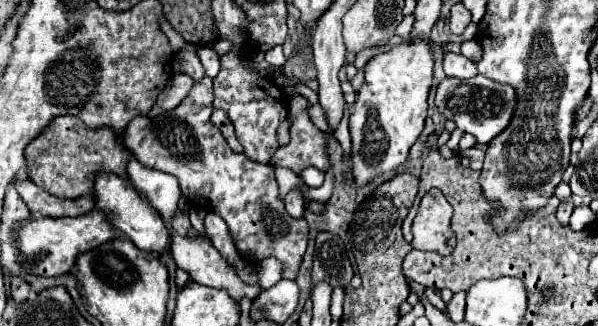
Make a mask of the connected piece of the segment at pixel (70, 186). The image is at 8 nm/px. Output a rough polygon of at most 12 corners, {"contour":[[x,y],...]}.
{"contour":[[60,116],[28,144],[32,214],[96,208],[100,170],[128,180],[132,152],[108,126]]}

